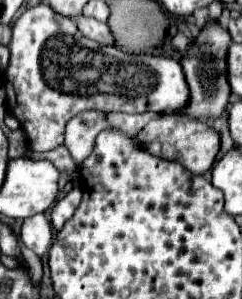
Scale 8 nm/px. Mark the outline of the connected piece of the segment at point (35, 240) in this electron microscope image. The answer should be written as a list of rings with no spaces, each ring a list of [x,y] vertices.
[[[45,213],[33,215],[21,225],[21,241],[35,251],[39,257],[45,255],[51,247],[51,223]]]

